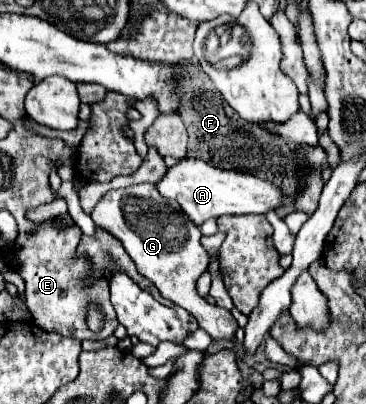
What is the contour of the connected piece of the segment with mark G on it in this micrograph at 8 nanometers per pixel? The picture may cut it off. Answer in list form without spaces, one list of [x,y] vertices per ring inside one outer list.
[[[154,184],[128,186],[106,192],[90,216],[98,228],[108,230],[124,244],[124,250],[136,262],[138,272],[144,274],[164,298],[188,310],[198,320],[198,326],[204,328],[214,340],[234,338],[238,328],[234,316],[222,306],[212,306],[196,292],[196,280],[208,266],[208,254],[200,244],[200,228],[184,216],[174,200],[162,198]]]

